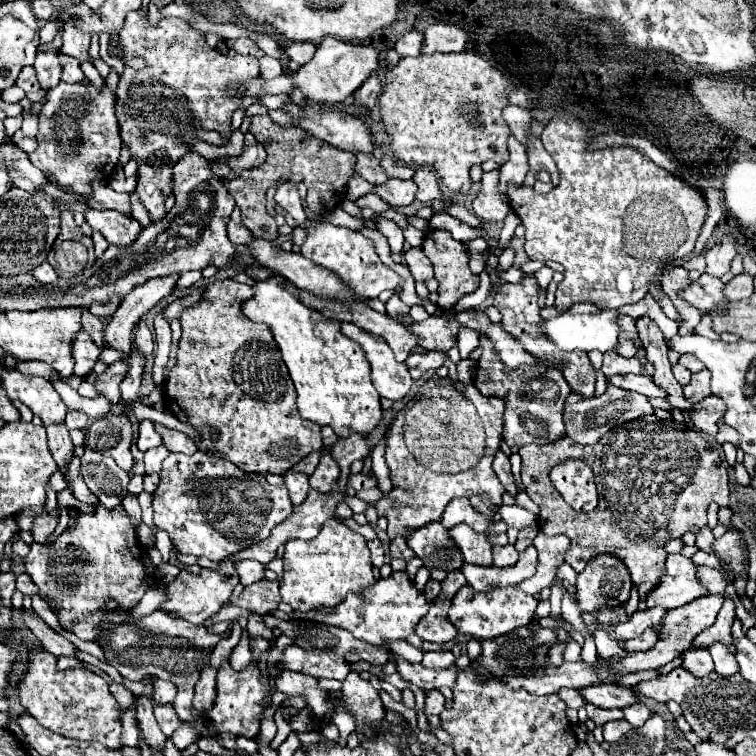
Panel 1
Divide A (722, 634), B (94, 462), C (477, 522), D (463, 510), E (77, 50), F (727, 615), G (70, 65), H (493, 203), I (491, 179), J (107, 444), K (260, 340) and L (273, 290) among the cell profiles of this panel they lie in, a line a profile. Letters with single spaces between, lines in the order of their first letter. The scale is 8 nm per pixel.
A F
B
C D
E
G
H I
J
K
L

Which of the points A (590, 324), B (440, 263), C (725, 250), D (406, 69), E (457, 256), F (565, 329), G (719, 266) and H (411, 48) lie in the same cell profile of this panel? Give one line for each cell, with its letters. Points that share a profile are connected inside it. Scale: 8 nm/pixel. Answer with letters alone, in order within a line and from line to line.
A F
B E
C G
D
H

